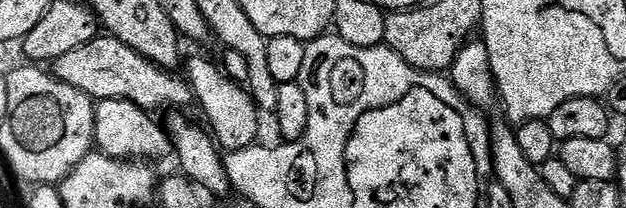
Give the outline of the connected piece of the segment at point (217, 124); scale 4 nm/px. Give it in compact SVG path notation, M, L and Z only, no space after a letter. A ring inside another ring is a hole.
M191 59L185 72L187 84L191 86L194 102L199 103L203 115L207 118L209 128L216 144L224 152L240 151L246 147L256 146L259 135L259 118L261 112L253 101L250 90L242 83L234 83L221 70L218 62L210 63L207 59Z

